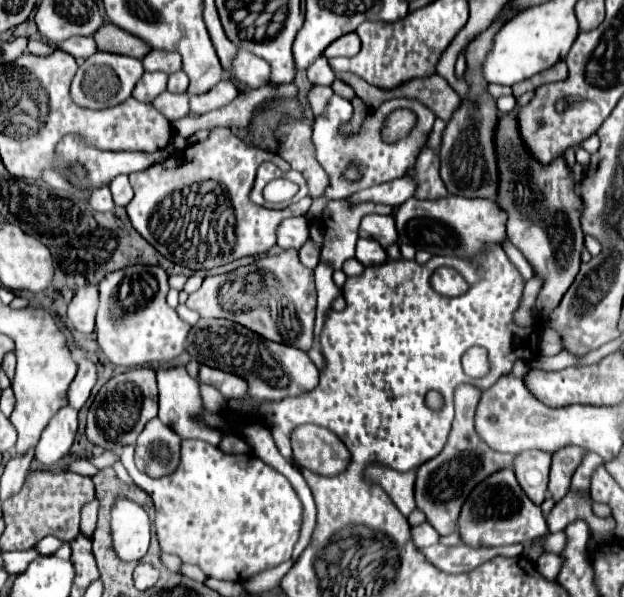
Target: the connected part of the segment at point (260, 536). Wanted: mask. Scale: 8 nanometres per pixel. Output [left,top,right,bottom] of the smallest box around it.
[120,441,302,581]

